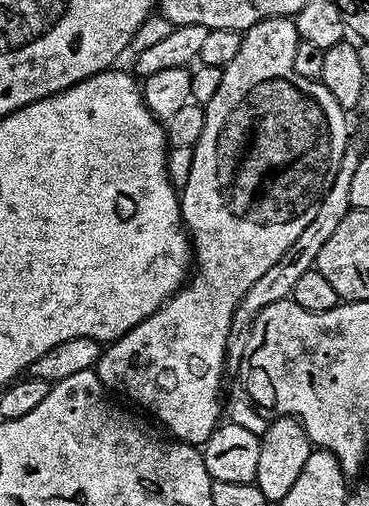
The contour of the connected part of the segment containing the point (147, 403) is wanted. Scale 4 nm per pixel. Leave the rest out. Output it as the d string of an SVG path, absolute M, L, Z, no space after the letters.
M274 16L258 20L252 28L248 28L246 32L242 33L242 38L241 50L237 50L233 62L229 62L222 68L223 77L221 78L221 86L217 86L217 94L213 94L213 98L203 108L205 126L201 130L201 138L195 143L193 149L193 166L189 170L189 182L185 182L185 186L181 189L179 211L190 239L193 241L193 260L197 267L190 279L186 281L185 286L180 288L171 299L165 301L153 315L145 318L145 322L141 322L136 328L129 330L120 340L110 341L104 347L103 353L99 355L99 362L93 369L99 375L99 380L103 383L104 388L112 393L120 392L121 395L128 396L133 403L140 404L145 411L152 412L172 432L168 433L176 441L196 446L206 444L207 439L214 434L221 423L219 387L223 384L223 376L225 377L229 322L233 318L236 306L239 305L240 298L245 294L245 290L249 290L249 286L253 286L253 282L257 282L257 278L261 278L261 274L265 274L265 270L269 270L269 266L273 266L273 262L277 262L277 258L281 258L281 254L285 254L285 250L289 250L289 246L293 246L297 234L301 234L301 230L305 230L305 226L309 226L313 214L317 214L317 206L321 206L321 198L325 198L329 186L333 186L333 182L337 178L337 170L341 166L341 158L349 147L349 140L347 140L348 113L333 98L333 94L329 94L329 90L325 90L323 83L318 80L301 78L295 73L293 58L297 54L297 46L301 41L294 19L290 16Z

